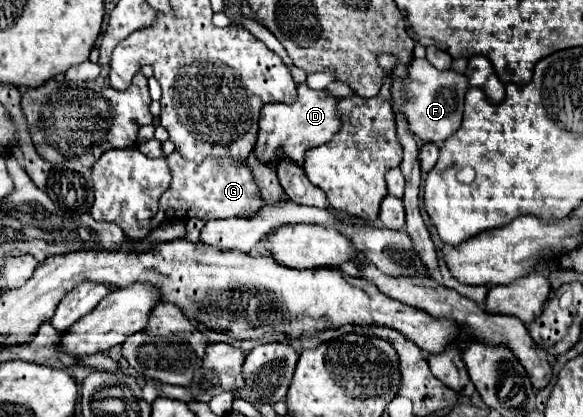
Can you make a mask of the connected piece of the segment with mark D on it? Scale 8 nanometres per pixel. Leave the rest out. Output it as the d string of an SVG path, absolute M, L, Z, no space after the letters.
M306 83L298 85L298 101L292 105L268 103L262 107L260 133L256 141L256 155L260 161L276 163L276 153L288 155L292 161L302 165L304 153L312 147L326 143L334 133L340 131L342 119L338 117L338 97L332 97L326 89L310 89Z

